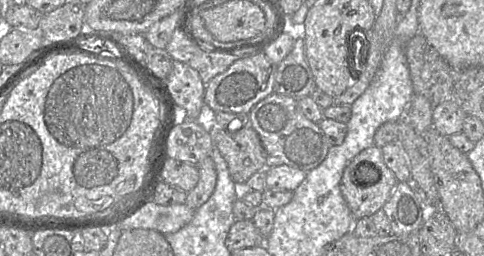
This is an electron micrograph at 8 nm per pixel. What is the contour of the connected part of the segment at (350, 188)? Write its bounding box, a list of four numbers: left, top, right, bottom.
[340,146,398,219]

